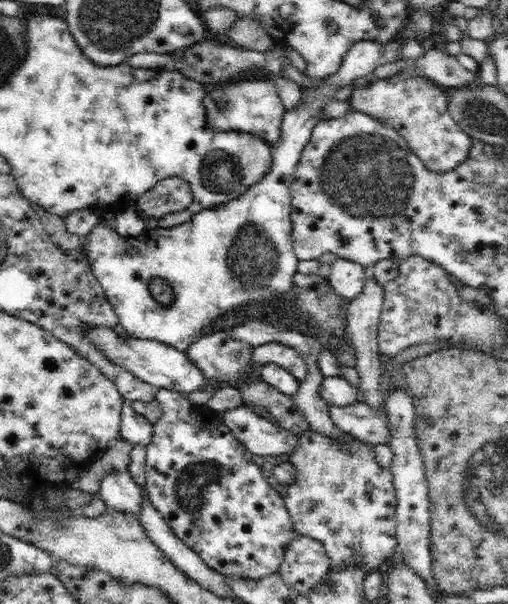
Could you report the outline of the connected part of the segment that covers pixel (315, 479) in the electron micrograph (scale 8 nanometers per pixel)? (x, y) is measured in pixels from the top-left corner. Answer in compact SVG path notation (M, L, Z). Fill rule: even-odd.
M312 430L301 433L300 445L290 455L266 456L261 472L266 481L274 488L290 514L294 531L321 541L328 554L331 569L344 567L348 561L362 563L361 569L367 574L383 570L388 563L403 563L402 548L396 539L396 488L392 483L390 466L384 468L378 464L373 447L354 438L347 441L344 432L338 432L342 441L335 441ZM290 462L296 468L296 479L292 483L280 483L273 476L273 469L279 463Z

